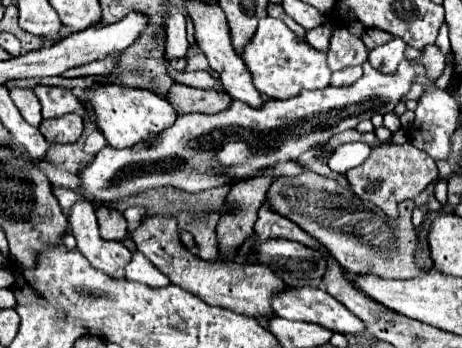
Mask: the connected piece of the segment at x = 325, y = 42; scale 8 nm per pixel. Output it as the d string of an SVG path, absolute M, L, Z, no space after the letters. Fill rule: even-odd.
M318 26L318 28L306 32L306 40L322 52L328 52L330 38L332 38L332 28L328 28L328 26Z

